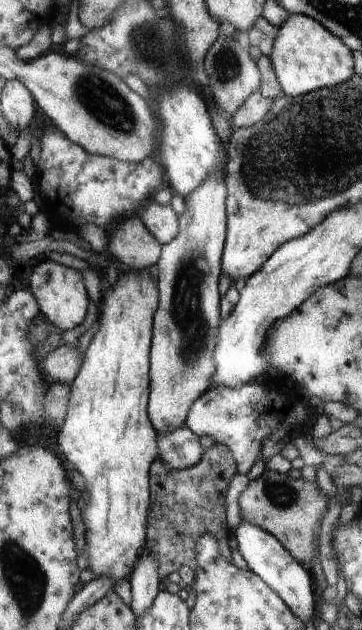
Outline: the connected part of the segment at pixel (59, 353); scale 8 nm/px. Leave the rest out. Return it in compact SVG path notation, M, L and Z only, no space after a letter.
M61 343L57 348L52 349L42 363L42 370L45 378L53 383L66 383L72 385L83 368L84 360L81 360L81 352L76 347Z

